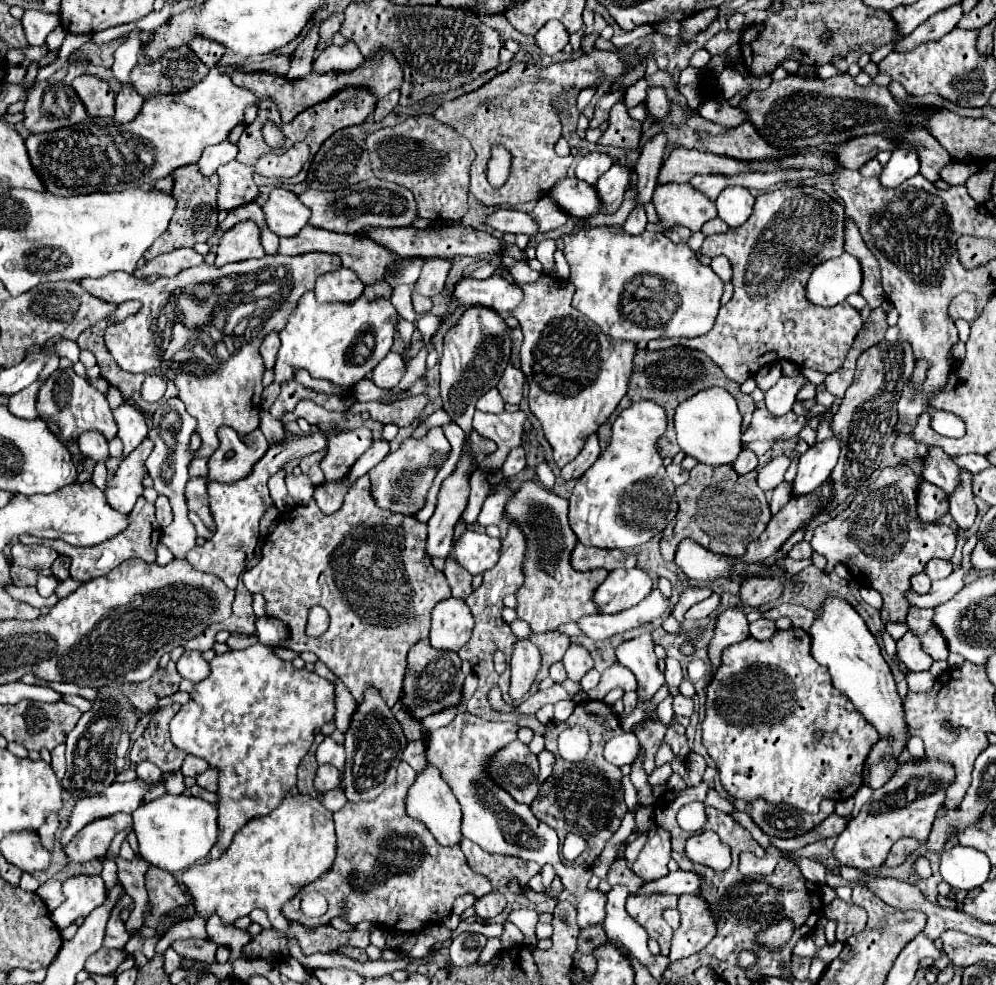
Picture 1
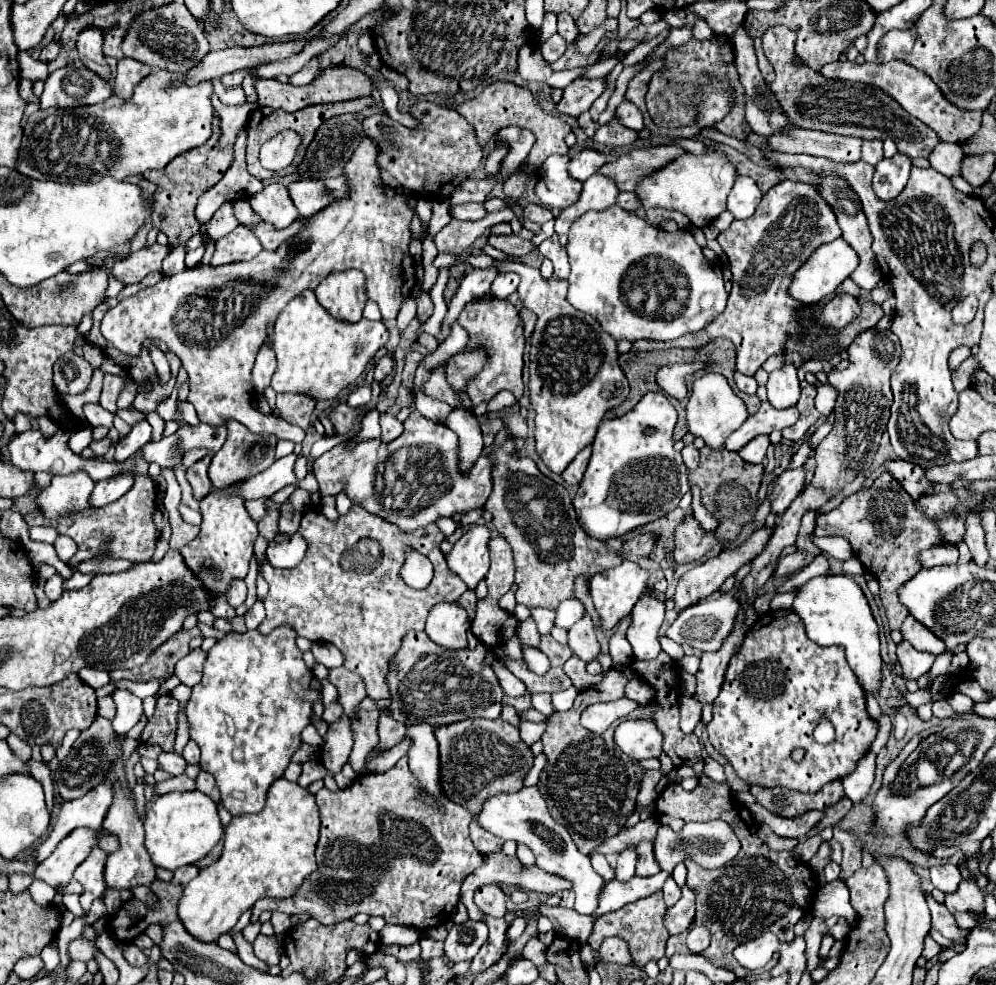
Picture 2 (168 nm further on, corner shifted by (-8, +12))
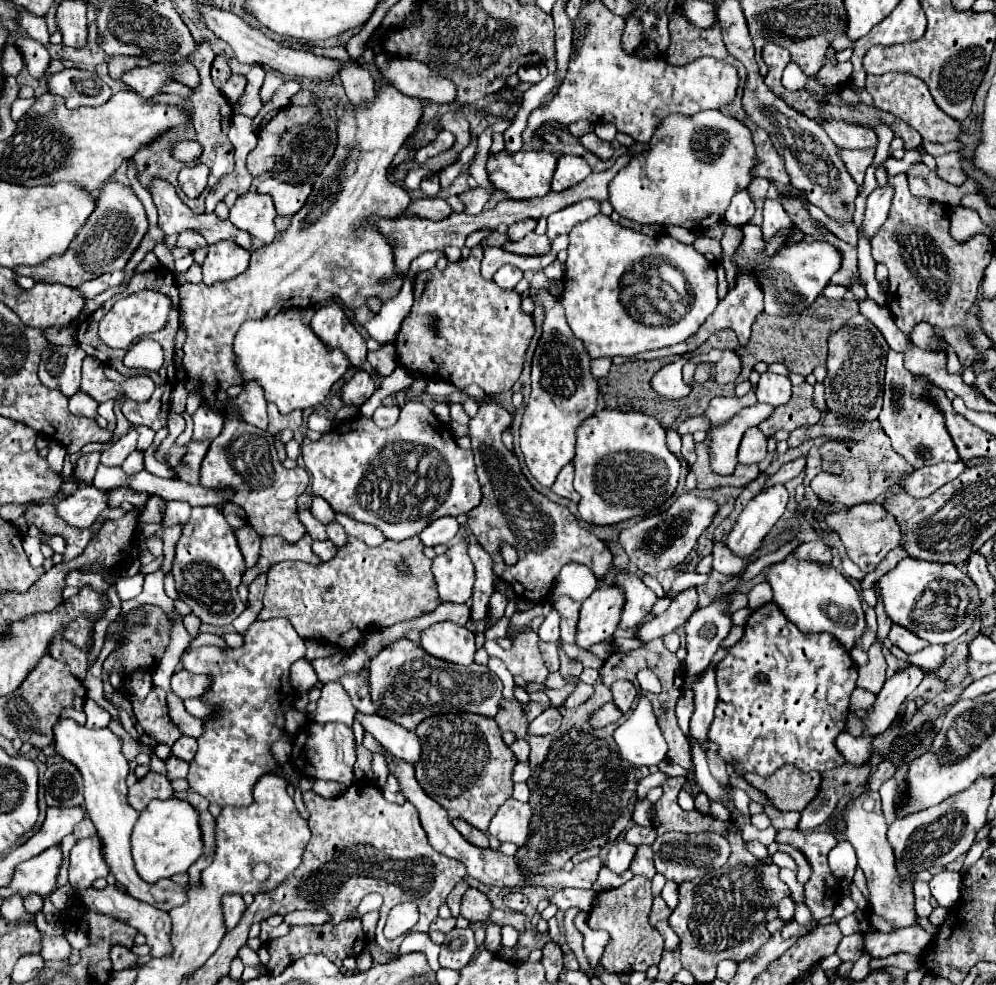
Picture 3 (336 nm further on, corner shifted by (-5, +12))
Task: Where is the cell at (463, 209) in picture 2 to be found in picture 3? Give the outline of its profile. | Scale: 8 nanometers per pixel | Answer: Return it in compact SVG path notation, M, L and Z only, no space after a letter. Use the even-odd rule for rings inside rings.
M424 197L424 199L418 199L418 201L412 201L406 215L420 215L420 217L428 217L428 219L434 219L434 221L440 221L444 217L448 217L452 213L452 207L440 199L440 197Z

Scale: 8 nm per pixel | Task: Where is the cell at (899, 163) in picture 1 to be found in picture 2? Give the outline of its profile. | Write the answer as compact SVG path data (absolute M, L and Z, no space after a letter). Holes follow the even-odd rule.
M893 155L891 159L883 159L879 165L875 165L873 175L873 191L877 199L891 201L895 199L903 187L907 185L911 171L911 161L907 155Z

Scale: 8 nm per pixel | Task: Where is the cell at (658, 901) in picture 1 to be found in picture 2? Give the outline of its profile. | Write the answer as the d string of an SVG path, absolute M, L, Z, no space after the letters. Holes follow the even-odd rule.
M657 891L655 895L649 895L647 899L639 899L635 903L621 907L619 911L599 917L587 939L589 947L595 951L595 963L603 963L599 955L599 947L605 937L621 937L623 941L627 941L631 961L639 969L643 969L649 961L659 961L661 957L665 957L665 943L669 939L669 931L663 927L663 911L665 911L665 901L663 901L661 891Z

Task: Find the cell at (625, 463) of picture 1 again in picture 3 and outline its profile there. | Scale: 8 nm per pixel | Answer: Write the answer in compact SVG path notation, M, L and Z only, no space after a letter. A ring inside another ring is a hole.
M596 411L578 431L576 441L576 477L574 489L580 493L578 513L592 525L616 525L620 521L642 517L658 509L676 491L680 461L666 447L666 431L646 413Z

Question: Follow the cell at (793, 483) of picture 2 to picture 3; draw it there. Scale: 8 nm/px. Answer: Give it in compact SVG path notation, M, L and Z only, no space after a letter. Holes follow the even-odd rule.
M784 485L768 487L758 493L740 513L726 539L726 547L730 547L736 555L750 557L760 547L760 541L772 529L772 525L784 515L788 499L790 493Z

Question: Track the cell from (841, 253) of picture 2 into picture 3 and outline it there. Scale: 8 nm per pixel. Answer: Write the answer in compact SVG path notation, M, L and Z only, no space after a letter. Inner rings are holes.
M746 223L742 229L744 239L734 255L734 265L736 267L750 265L754 269L764 289L764 311L768 315L792 315L812 305L816 297L824 291L824 287L830 283L830 277L840 269L842 253L826 241L810 241L806 235L800 243L786 245L774 257L766 257L760 227Z

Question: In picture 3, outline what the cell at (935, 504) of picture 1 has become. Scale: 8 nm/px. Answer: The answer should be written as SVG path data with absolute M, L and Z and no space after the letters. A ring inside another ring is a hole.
M870 431L862 441L846 441L846 451L840 451L838 441L826 441L820 447L820 455L828 463L842 463L842 475L832 475L822 471L810 483L812 491L826 503L840 503L840 505L856 505L856 503L870 503L874 499L882 499L882 495L892 495L896 489L896 479L904 479L914 469L906 463L890 445L890 439L882 431Z

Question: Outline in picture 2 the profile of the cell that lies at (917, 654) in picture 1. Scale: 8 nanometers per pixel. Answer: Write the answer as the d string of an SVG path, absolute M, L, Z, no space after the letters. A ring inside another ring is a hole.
M901 641L897 647L897 663L901 667L903 679L917 681L921 675L925 675L935 661L935 655L927 655L921 651L915 651L907 641Z

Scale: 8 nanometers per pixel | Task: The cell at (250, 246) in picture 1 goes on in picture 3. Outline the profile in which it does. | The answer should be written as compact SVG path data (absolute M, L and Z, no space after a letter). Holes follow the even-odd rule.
M220 241L216 245L210 245L206 261L202 263L204 283L212 285L216 281L232 279L246 271L248 261L250 261L250 251L236 243Z

